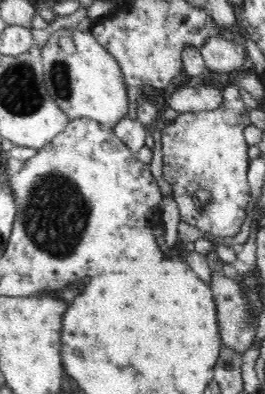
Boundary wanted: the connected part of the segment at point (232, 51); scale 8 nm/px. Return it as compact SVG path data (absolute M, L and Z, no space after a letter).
M221 37L206 39L199 49L200 55L204 57L207 72L236 72L244 64L244 60L248 58L240 43L224 40Z

